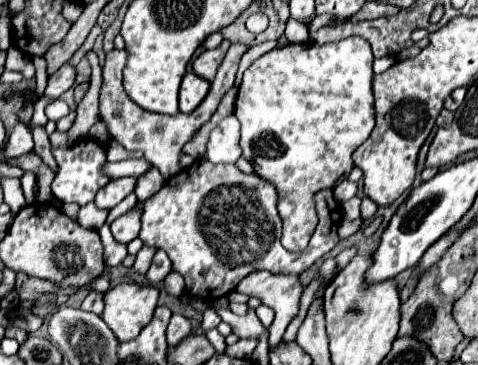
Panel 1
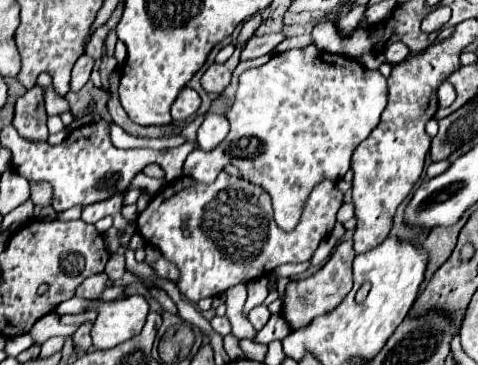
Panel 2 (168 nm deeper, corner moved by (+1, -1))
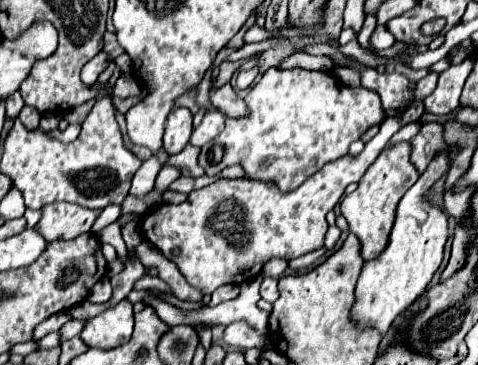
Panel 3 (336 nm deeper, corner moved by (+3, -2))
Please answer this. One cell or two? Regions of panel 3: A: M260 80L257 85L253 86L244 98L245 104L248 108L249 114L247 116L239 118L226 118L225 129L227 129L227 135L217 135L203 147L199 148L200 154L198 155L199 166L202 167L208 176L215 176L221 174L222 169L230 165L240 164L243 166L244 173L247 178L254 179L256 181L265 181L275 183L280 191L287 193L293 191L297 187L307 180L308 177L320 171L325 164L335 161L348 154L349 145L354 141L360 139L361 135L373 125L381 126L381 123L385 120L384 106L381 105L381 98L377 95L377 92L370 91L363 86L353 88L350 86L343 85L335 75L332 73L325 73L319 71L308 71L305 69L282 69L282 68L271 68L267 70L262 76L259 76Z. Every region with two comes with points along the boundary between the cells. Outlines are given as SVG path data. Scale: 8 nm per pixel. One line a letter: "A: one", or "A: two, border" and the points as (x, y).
A: one

